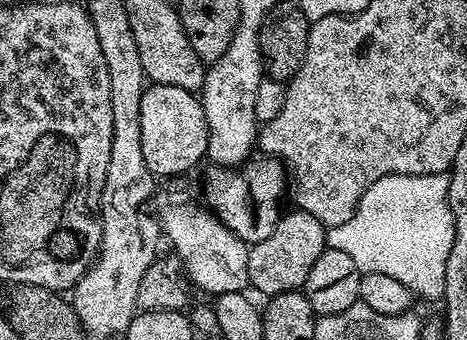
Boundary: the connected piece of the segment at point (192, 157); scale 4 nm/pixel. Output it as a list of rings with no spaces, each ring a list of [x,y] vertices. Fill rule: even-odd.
[[[151,84],[140,99],[140,144],[144,147],[144,163],[148,163],[155,178],[174,177],[186,173],[193,165],[198,165],[207,156],[208,123],[204,119],[204,107],[195,94],[184,87],[168,87]]]

